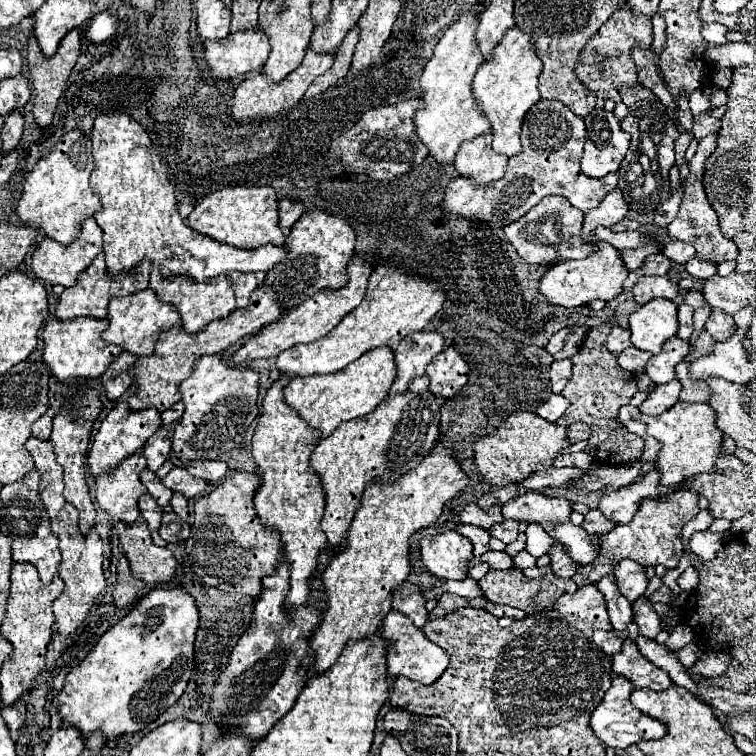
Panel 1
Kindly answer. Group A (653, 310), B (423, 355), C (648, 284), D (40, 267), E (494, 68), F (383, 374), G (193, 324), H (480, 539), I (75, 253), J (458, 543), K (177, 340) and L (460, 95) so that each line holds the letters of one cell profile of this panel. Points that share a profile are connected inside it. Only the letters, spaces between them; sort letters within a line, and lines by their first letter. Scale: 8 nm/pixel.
A
B
C
D I
E
F
G
H
J
K
L

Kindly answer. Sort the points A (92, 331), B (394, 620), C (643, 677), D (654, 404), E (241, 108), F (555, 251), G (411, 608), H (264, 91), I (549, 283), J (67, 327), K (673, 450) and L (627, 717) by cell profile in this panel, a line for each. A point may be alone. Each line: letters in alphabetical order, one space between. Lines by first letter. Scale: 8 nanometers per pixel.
A J
B
C
D
E H
F
G
I
K
L

